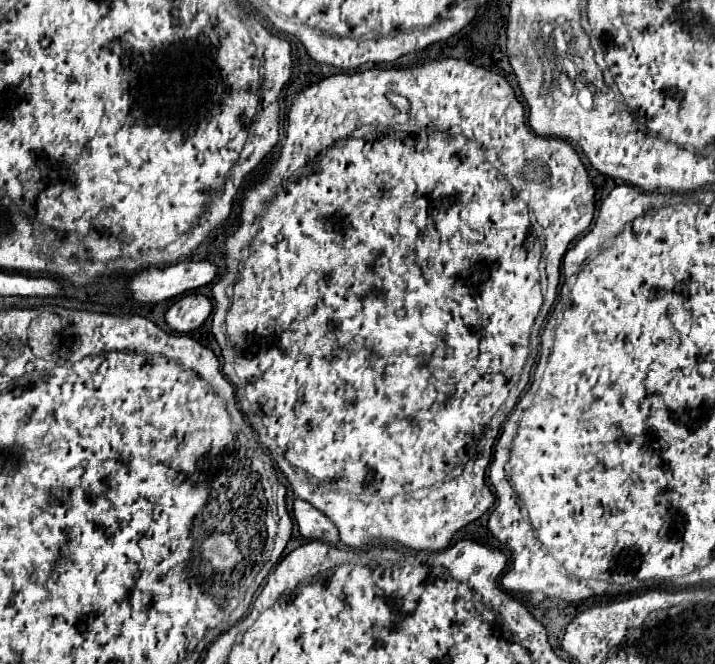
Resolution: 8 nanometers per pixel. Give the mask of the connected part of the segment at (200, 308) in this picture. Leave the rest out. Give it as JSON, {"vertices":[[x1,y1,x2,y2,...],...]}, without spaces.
{"vertices":[[189,292,189,294,183,294,177,302,173,302,173,306,165,312,165,320,171,326,171,330,189,334,209,318,211,310,213,310,213,304,205,294]]}

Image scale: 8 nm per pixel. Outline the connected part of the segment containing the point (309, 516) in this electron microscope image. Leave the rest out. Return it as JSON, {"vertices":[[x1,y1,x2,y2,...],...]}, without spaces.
{"vertices":[[295,500,293,514,295,514,301,536,319,540,325,544,339,544,339,532,335,524,331,522,331,518,321,514,317,508,307,504,305,500]]}

